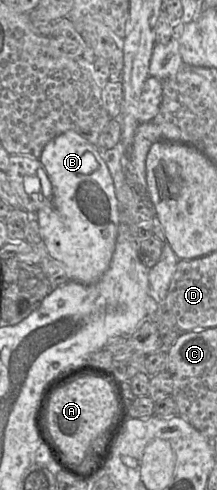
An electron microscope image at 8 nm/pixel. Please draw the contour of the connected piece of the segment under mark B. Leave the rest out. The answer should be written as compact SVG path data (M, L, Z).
M73 130L49 141L38 158L52 185L52 195L36 214L48 254L67 268L70 281L96 282L108 269L121 222L121 208L101 150Z

